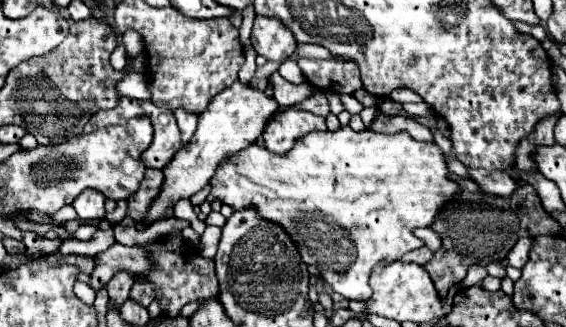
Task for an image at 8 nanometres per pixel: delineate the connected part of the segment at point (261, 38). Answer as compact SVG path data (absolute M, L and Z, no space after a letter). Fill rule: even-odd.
M256 16L250 40L256 54L274 62L284 62L296 50L292 32L274 16Z

